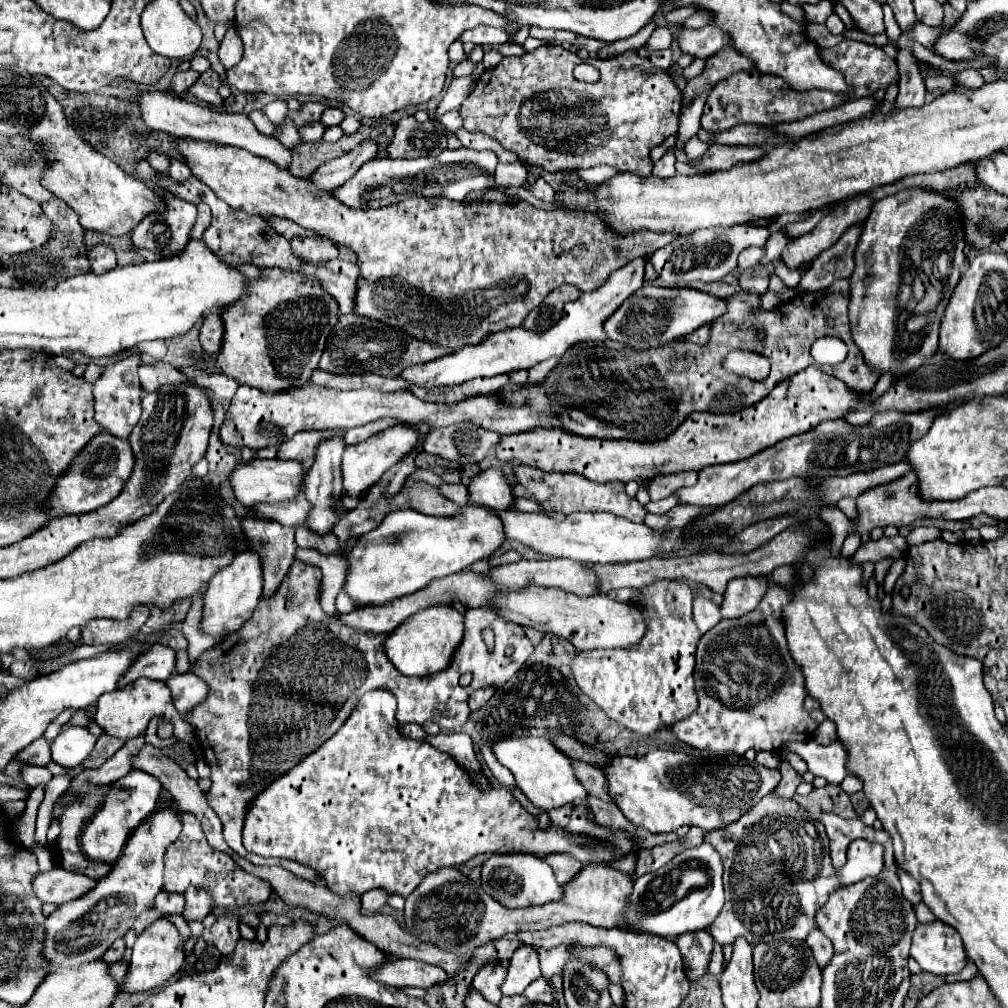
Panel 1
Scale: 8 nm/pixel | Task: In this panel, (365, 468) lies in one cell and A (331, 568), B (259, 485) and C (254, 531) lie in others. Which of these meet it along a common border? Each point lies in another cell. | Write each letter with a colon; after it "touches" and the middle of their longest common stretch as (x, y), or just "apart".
A: apart
B: apart
C: apart

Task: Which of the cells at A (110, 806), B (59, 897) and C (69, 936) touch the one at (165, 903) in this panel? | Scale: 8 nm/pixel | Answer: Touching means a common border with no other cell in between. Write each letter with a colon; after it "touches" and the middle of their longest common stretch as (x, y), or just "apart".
A: apart
B: apart
C: touches (152, 902)

